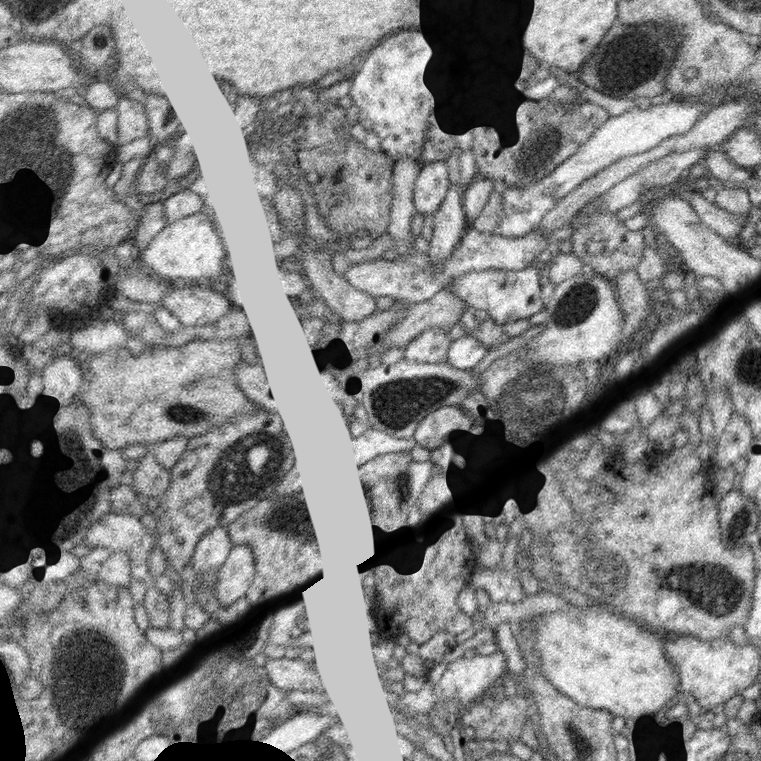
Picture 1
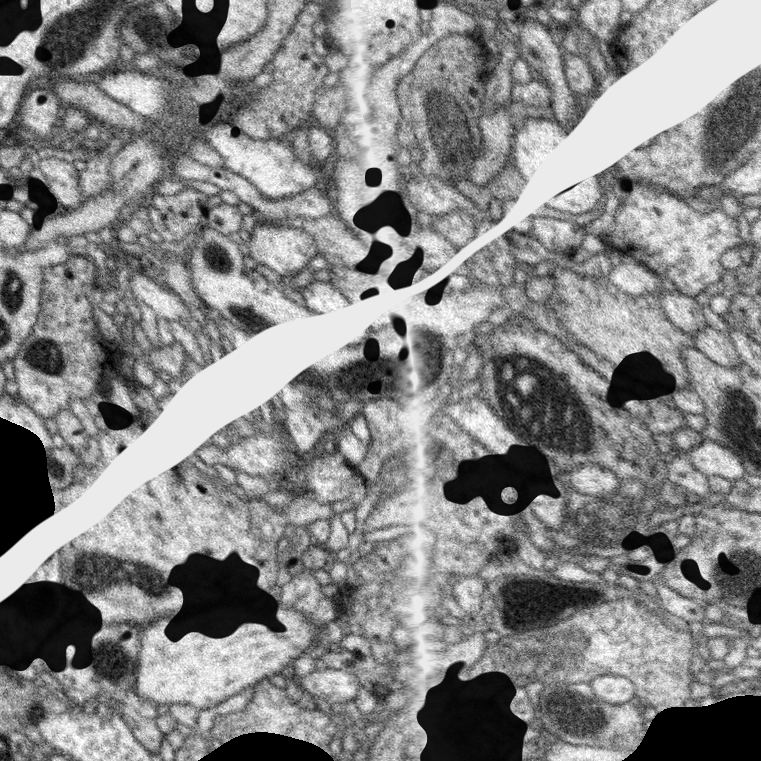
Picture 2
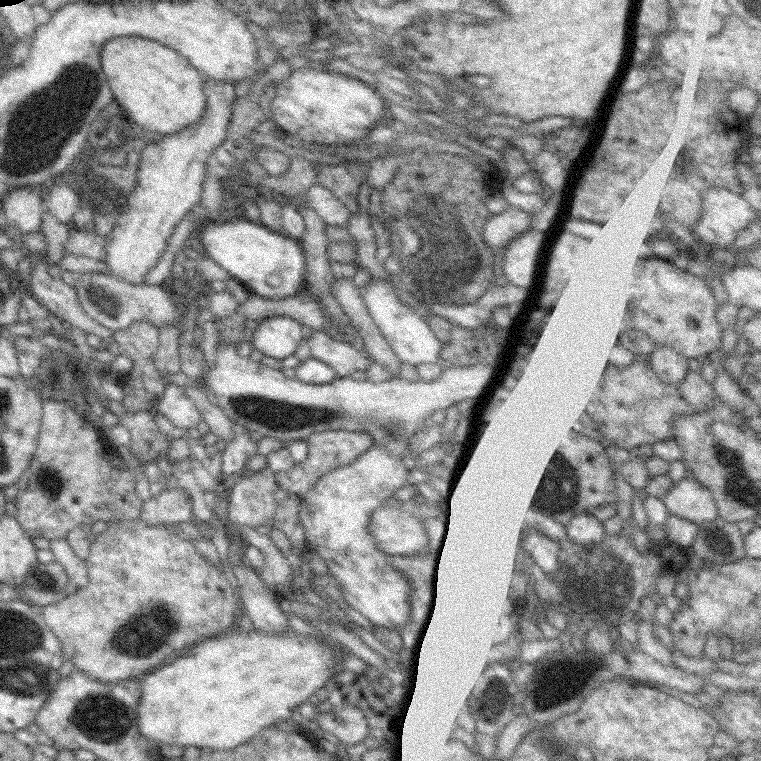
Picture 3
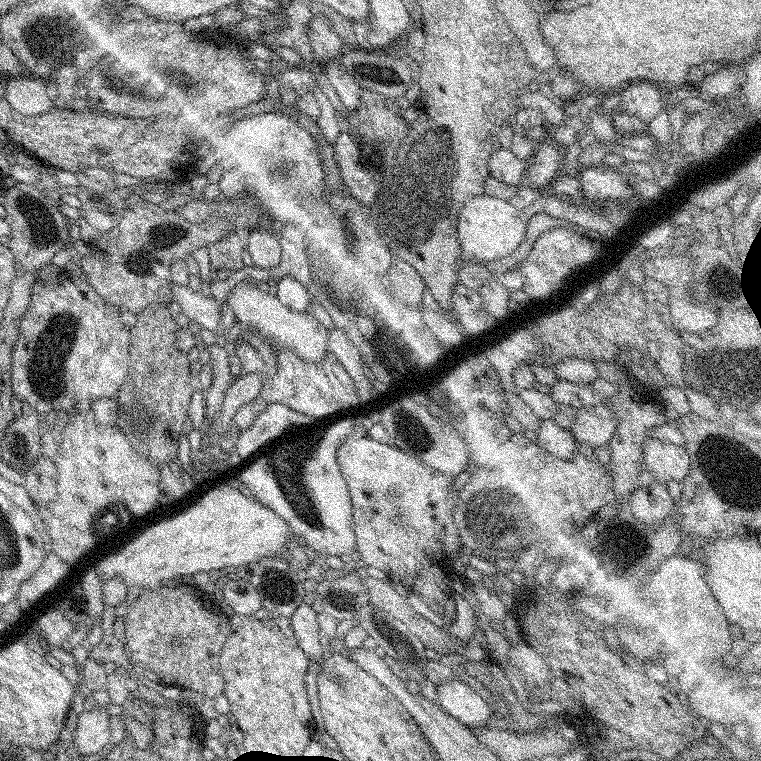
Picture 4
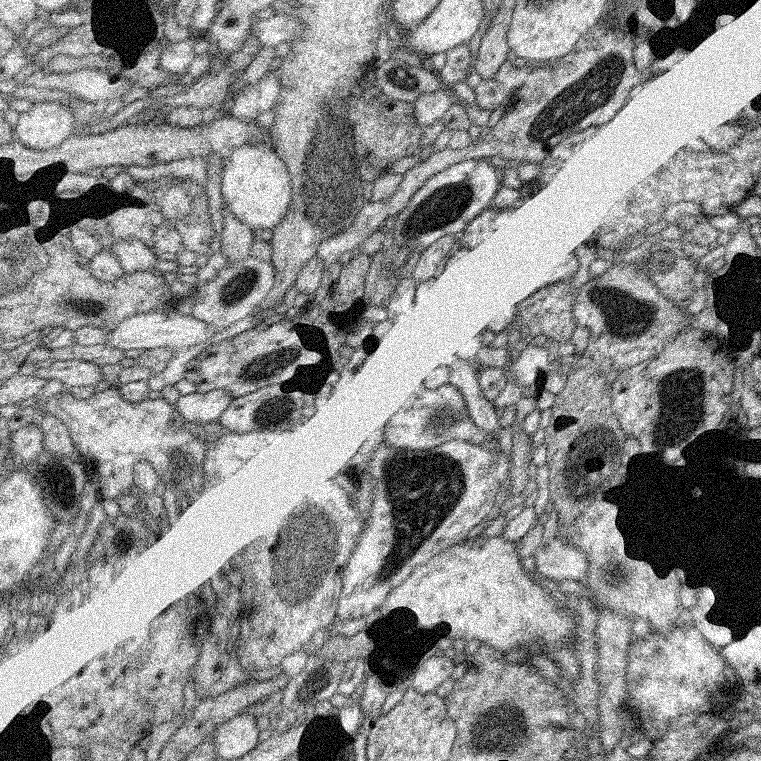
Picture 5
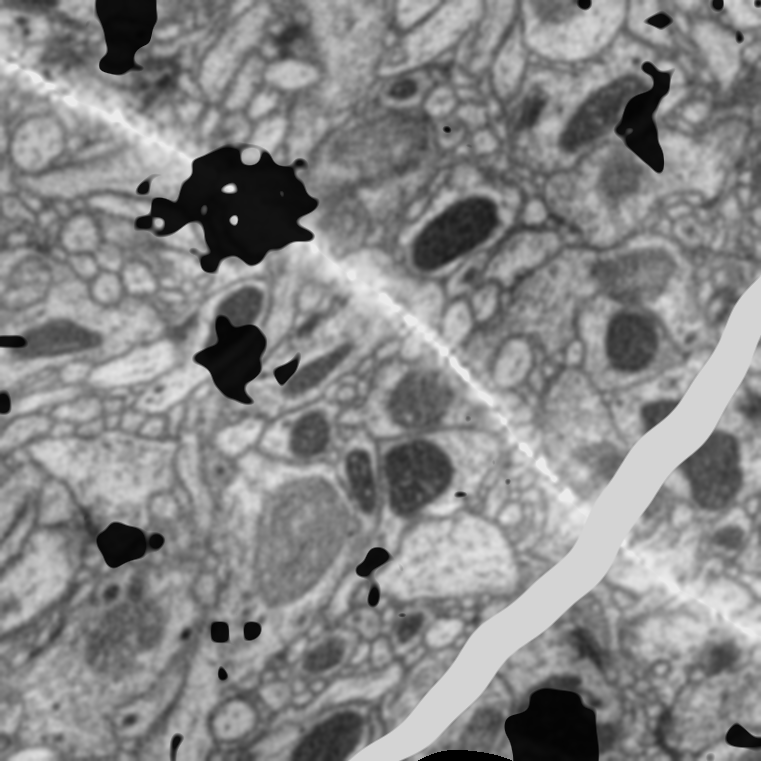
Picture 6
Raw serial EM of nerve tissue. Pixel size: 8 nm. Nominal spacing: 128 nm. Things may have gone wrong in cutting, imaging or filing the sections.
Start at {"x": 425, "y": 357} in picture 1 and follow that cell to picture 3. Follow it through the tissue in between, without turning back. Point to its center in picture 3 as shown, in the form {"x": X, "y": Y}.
{"x": 346, "y": 361}

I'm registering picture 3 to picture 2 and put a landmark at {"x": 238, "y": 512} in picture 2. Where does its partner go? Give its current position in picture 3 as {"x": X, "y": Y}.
{"x": 183, "y": 555}

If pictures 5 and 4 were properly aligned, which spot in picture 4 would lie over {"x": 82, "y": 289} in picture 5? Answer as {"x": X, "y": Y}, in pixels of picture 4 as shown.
{"x": 605, "y": 312}

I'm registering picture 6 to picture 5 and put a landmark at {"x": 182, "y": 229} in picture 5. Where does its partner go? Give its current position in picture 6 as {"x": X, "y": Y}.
{"x": 178, "y": 257}

